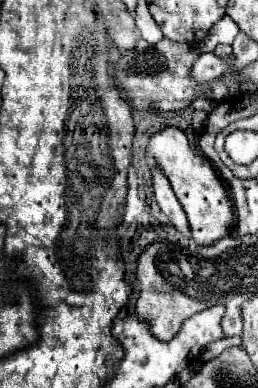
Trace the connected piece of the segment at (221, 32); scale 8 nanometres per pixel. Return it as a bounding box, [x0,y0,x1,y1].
[199,16,239,52]

